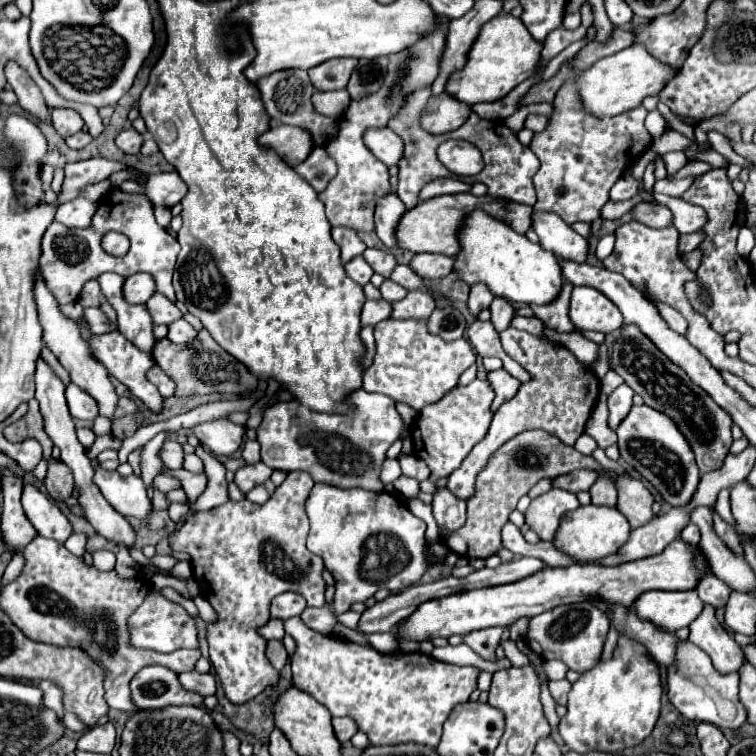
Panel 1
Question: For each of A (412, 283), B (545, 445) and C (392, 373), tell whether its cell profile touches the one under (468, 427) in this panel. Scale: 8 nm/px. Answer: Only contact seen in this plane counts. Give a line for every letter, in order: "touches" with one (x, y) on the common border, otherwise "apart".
A: apart
B: apart
C: touches (439, 400)

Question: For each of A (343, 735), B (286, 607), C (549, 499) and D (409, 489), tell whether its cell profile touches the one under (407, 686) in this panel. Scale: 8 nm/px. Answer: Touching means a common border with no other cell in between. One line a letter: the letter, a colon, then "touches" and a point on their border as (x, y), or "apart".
A: touches (349, 717)
B: touches (292, 617)
C: apart
D: apart

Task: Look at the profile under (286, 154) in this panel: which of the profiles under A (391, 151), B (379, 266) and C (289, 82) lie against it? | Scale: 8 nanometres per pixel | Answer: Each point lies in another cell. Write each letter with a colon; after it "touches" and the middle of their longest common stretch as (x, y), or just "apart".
A: apart
B: apart
C: touches (299, 127)

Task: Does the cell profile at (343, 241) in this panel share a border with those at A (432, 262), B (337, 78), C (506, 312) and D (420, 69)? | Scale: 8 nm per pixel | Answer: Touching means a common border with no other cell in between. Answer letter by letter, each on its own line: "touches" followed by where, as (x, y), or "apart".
A: apart
B: apart
C: apart
D: touches (347, 227)

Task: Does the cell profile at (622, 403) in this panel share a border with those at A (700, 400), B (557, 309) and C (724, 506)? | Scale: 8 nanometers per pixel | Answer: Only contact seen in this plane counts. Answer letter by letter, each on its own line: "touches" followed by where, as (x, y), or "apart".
A: touches (629, 387)
B: apart
C: apart

